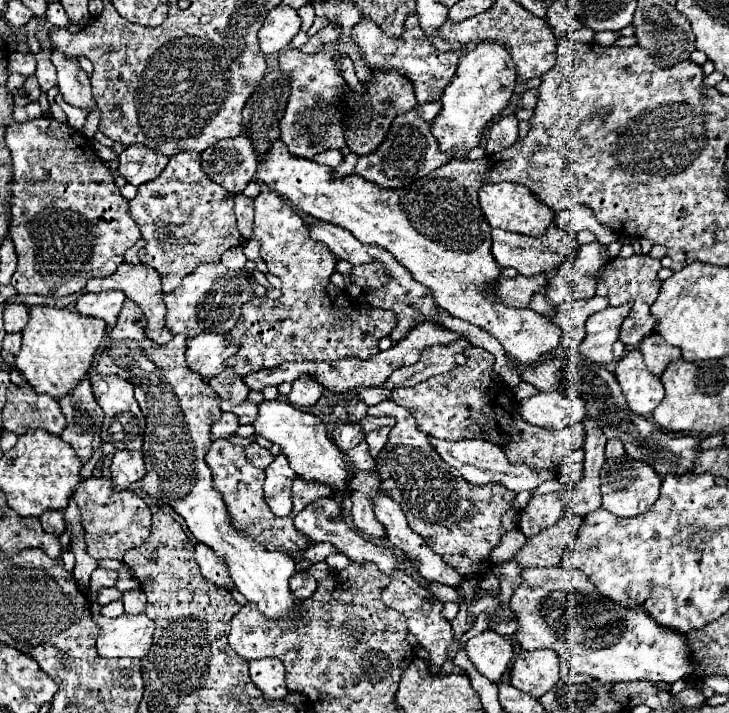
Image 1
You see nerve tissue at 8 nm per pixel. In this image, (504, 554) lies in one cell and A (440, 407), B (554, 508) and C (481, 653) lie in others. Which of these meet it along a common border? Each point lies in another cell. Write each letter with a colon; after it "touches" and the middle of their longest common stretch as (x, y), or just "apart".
A: apart
B: touches (522, 533)
C: apart

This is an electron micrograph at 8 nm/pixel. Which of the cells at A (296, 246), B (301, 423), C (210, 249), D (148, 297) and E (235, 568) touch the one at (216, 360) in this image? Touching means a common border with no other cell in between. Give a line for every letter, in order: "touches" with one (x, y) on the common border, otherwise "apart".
A: touches (233, 343)
B: apart
C: apart
D: apart
E: touches (187, 362)

